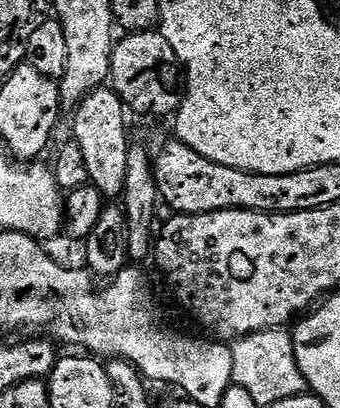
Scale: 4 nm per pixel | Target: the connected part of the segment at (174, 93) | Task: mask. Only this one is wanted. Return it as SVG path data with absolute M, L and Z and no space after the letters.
M161 31L132 32L122 37L114 45L112 62L110 63L110 79L114 93L122 99L131 113L139 112L142 116L170 116L177 113L184 95L184 69L178 63L178 56L172 50L168 38L162 36Z

